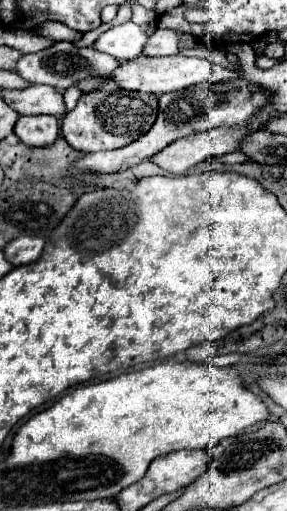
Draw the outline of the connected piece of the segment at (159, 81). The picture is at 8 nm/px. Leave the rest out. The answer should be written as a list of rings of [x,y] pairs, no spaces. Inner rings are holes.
[[[174,54],[174,56],[140,56],[128,62],[120,62],[116,66],[116,70],[112,72],[112,76],[94,76],[94,78],[86,78],[84,82],[78,82],[76,88],[80,88],[84,94],[94,92],[96,88],[100,88],[106,80],[112,80],[114,84],[118,84],[124,90],[136,90],[136,92],[150,92],[150,94],[166,94],[172,90],[182,90],[186,86],[192,84],[202,84],[202,82],[222,82],[222,80],[230,80],[230,78],[238,78],[240,72],[218,66],[210,60],[204,58],[190,58],[190,56],[182,56],[182,54]]]

